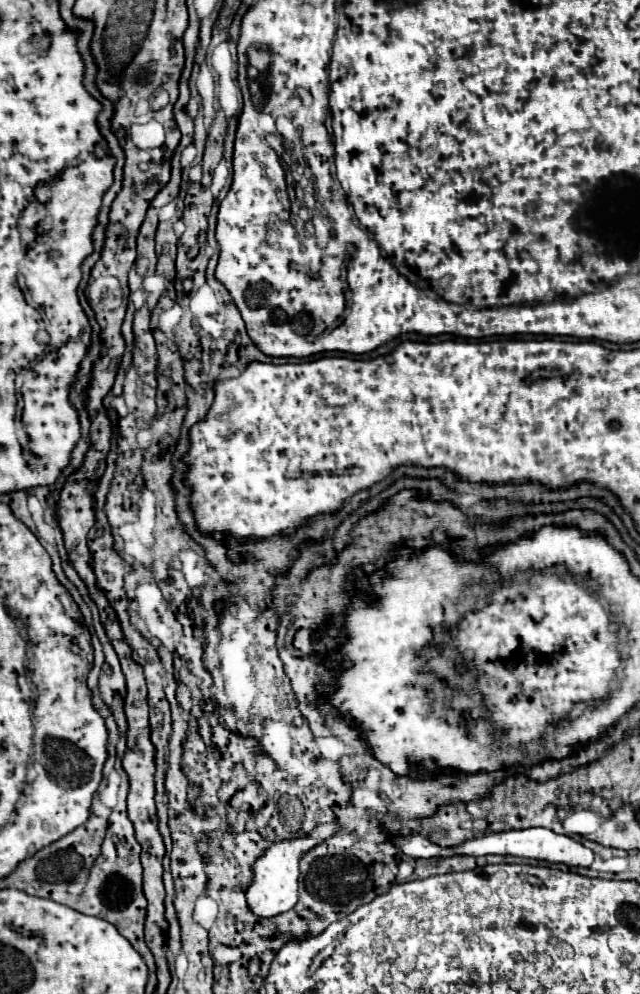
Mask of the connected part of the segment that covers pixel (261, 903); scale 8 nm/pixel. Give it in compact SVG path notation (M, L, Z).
M323 823L323 825L317 825L311 833L303 835L303 837L277 841L267 851L263 851L259 855L259 859L253 863L253 877L245 889L245 899L247 899L249 911L257 917L275 917L279 913L293 909L297 903L297 889L299 889L297 879L300 874L301 857L337 833L339 833L339 823Z

